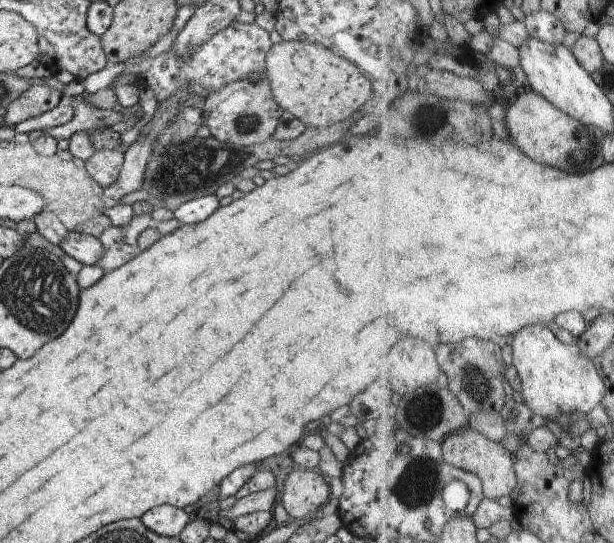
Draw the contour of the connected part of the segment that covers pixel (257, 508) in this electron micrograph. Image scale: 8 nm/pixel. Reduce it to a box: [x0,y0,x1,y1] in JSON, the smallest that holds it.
[219,487,275,527]

